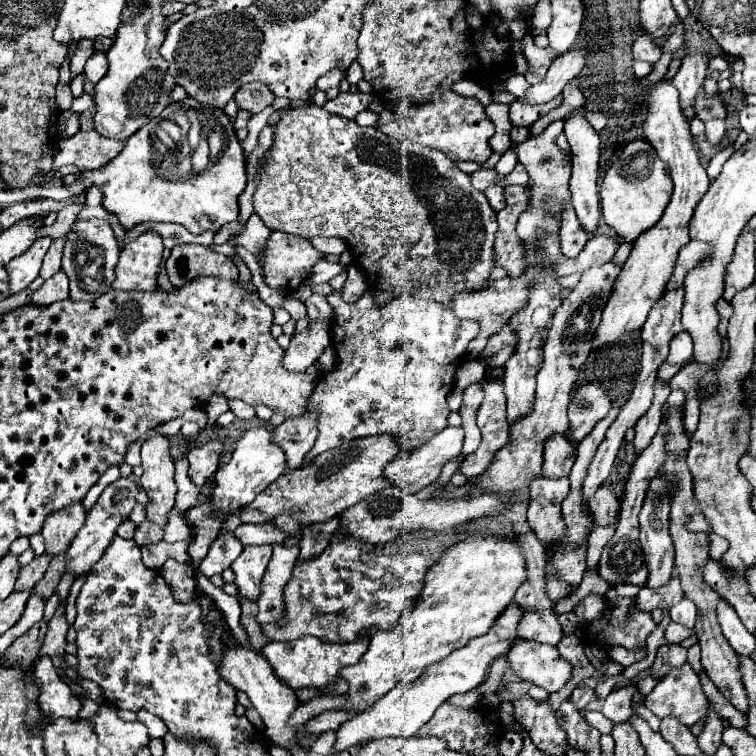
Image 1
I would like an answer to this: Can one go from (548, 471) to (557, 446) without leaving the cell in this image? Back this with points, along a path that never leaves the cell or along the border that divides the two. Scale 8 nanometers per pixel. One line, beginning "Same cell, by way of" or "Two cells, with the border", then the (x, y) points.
Same cell, by way of (550, 459)

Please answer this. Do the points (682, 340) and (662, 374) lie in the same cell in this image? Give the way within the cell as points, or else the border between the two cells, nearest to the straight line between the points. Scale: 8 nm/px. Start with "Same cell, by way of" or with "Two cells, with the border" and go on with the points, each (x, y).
Two cells, with the border (667, 362), (669, 364), (681, 364), (686, 360), (693, 358)

